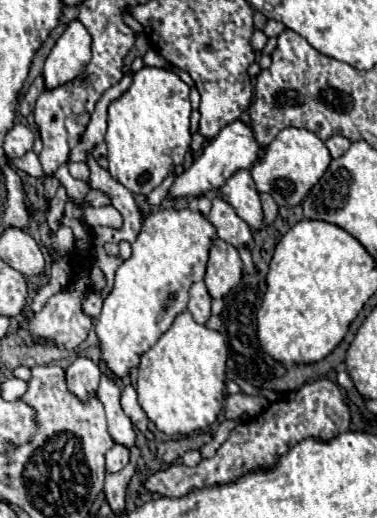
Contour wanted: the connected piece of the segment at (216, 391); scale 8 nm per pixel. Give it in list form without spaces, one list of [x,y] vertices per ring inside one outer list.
[[[181,312],[171,328],[141,356],[137,396],[147,418],[165,434],[189,434],[217,420],[225,400],[227,340],[221,332],[197,324],[189,312]]]

